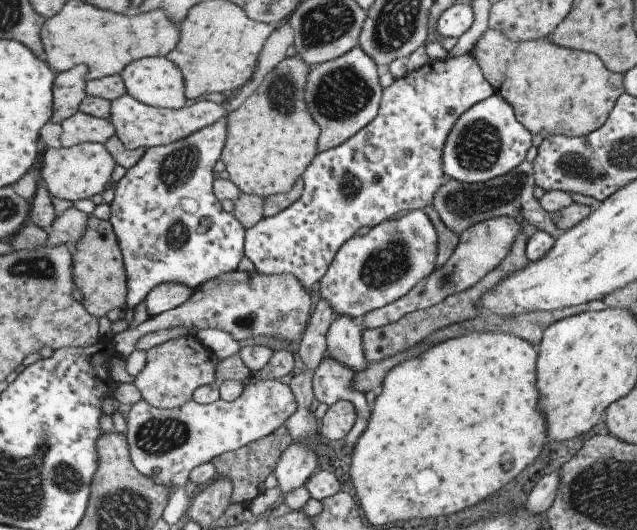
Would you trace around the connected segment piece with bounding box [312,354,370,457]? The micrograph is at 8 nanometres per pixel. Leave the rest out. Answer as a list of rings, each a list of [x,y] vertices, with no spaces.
[[[325,355],[312,376],[312,396],[328,406],[336,401],[347,401],[353,405],[354,423],[344,438],[343,453],[346,457],[350,455],[357,437],[368,423],[369,406],[365,401],[365,395],[352,387],[354,370]]]

